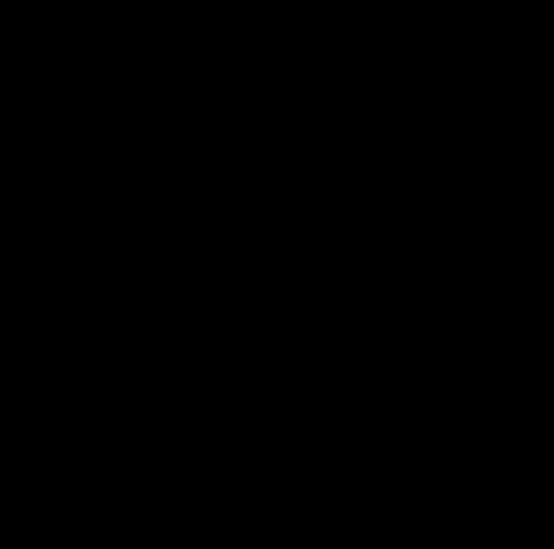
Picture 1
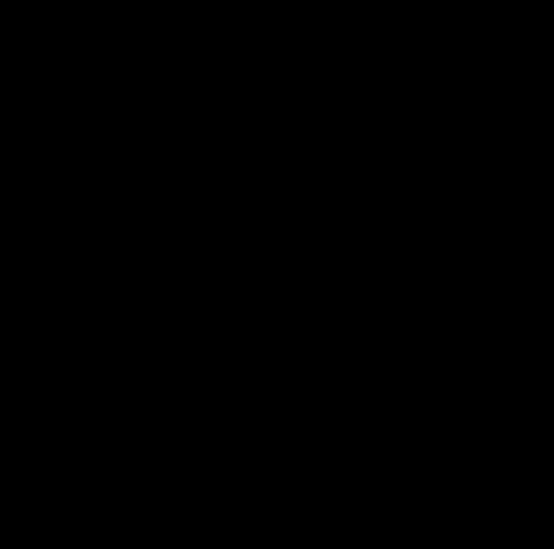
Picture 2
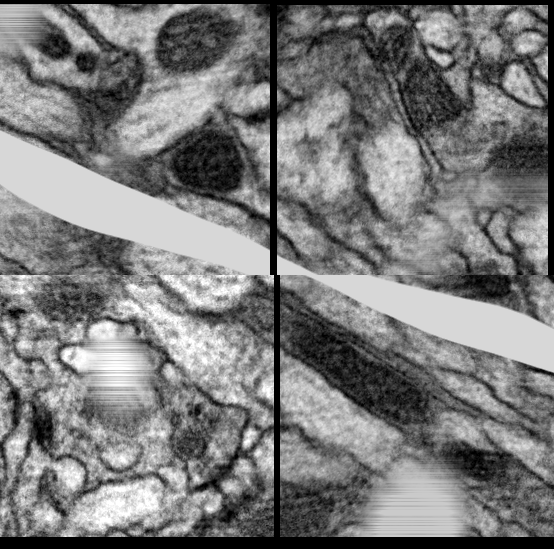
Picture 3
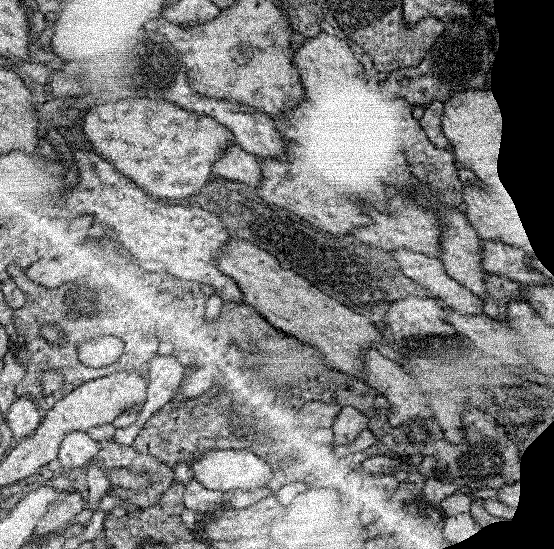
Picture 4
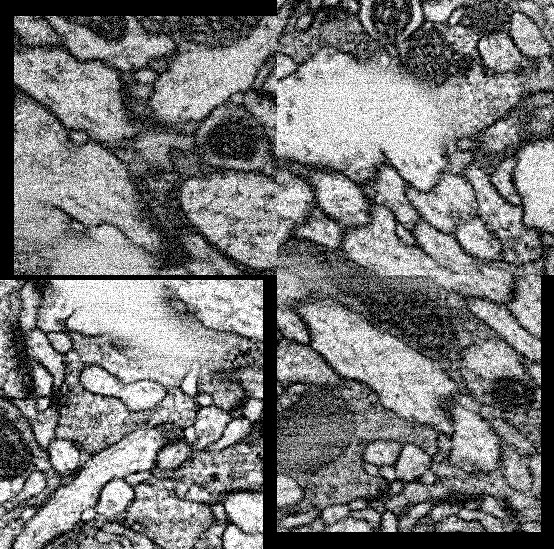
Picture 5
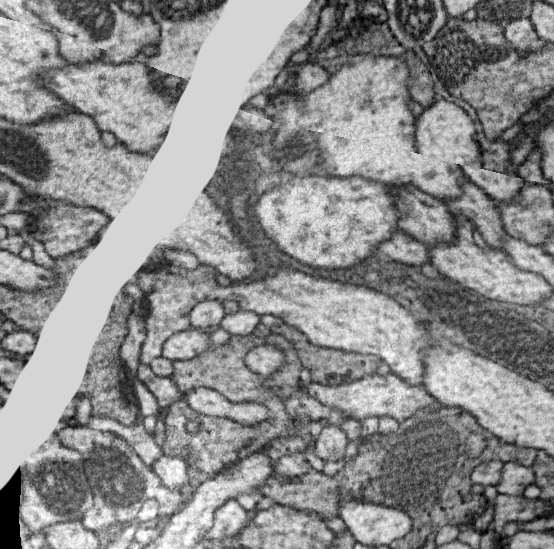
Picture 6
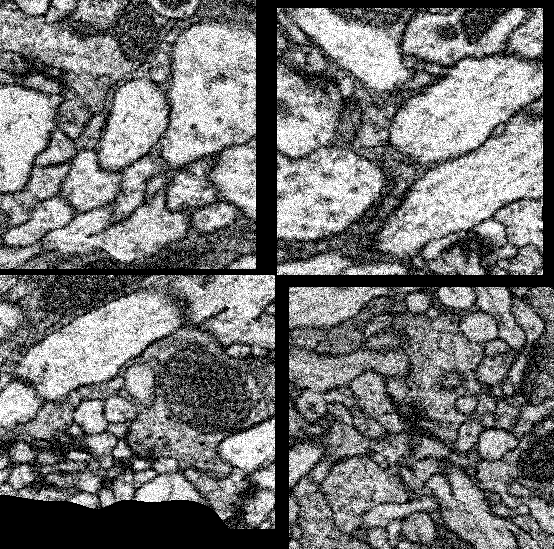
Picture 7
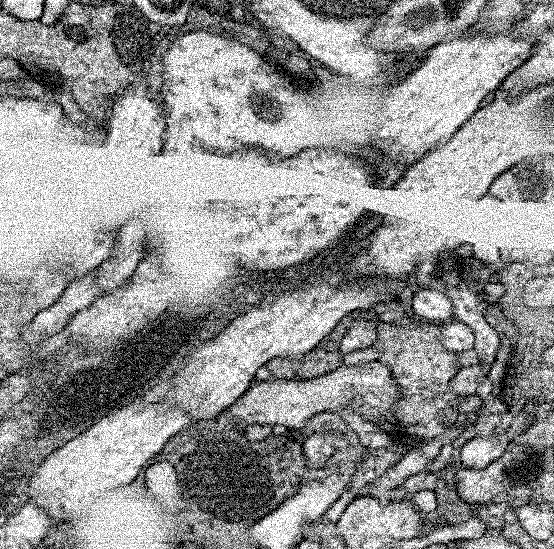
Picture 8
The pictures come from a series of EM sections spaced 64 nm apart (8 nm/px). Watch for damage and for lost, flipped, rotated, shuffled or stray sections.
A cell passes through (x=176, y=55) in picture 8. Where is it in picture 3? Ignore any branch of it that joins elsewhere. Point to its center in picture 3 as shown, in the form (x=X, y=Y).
(x=308, y=151)

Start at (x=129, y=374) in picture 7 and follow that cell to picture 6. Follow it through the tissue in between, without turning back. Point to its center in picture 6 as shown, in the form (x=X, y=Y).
(x=475, y=444)

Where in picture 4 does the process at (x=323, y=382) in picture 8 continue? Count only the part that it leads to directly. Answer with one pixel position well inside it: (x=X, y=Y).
(x=238, y=323)

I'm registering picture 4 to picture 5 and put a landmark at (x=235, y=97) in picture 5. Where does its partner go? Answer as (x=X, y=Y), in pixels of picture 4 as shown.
(x=147, y=27)

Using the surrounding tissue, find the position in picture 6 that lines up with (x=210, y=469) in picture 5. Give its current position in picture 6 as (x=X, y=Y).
(x=332, y=490)

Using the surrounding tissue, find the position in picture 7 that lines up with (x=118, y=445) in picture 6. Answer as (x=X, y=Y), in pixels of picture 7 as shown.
(x=546, y=421)

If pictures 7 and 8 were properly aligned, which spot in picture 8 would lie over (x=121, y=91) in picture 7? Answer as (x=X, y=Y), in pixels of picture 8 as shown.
(x=120, y=100)

